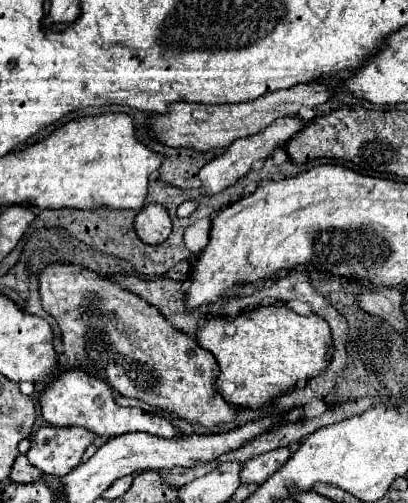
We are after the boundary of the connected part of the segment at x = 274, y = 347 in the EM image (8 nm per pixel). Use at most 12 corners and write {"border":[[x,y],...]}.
{"border":[[268,305],[210,319],[230,403],[262,409],[330,365],[318,315]]}

